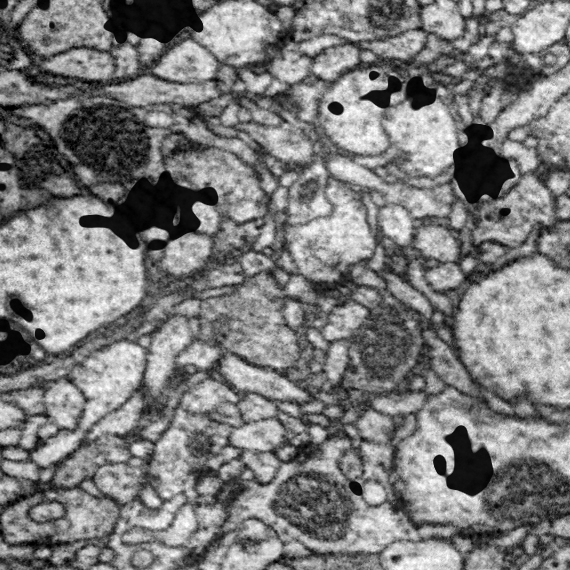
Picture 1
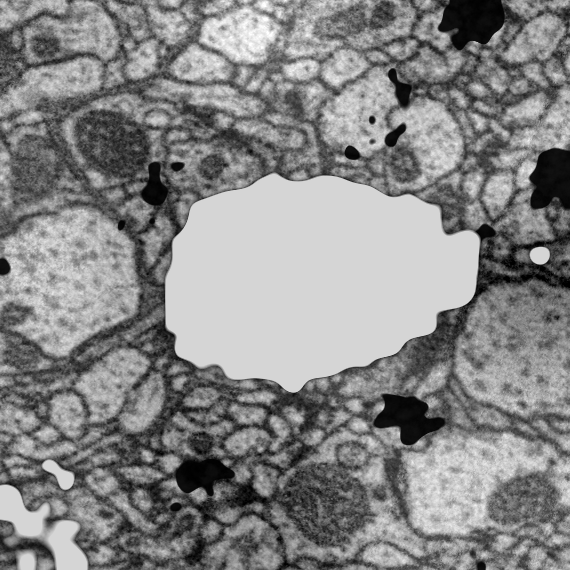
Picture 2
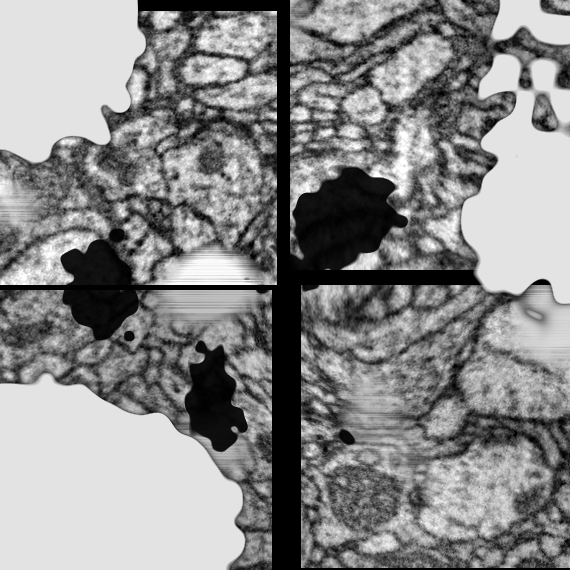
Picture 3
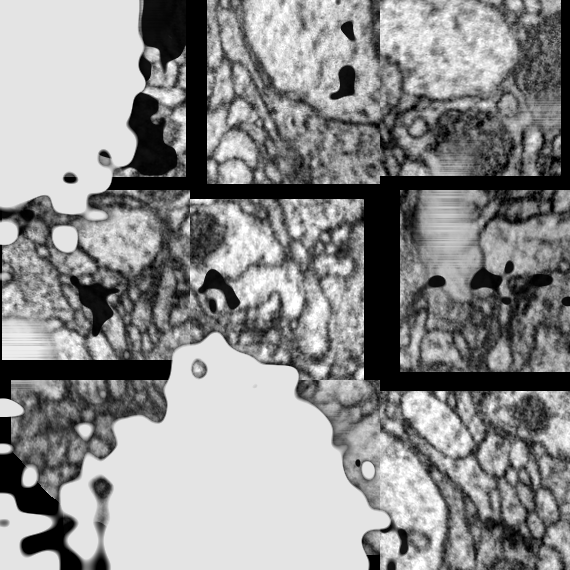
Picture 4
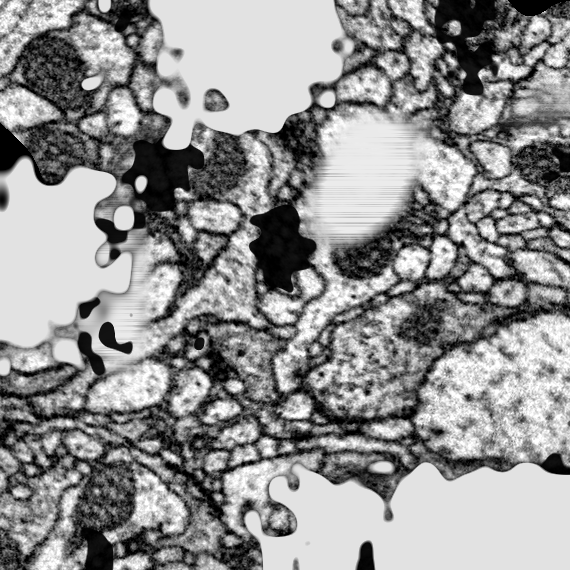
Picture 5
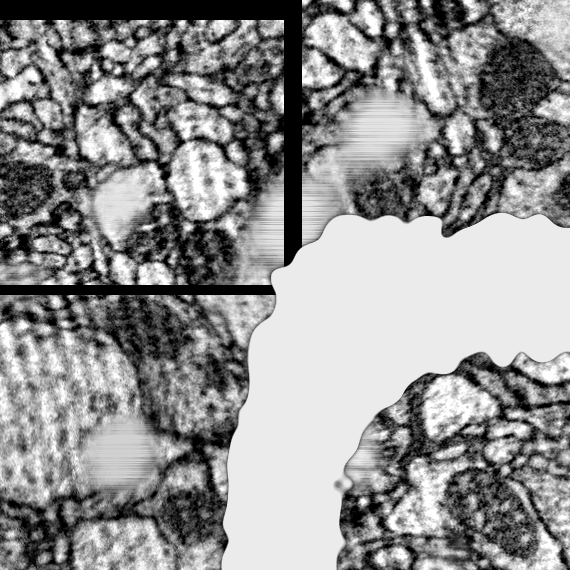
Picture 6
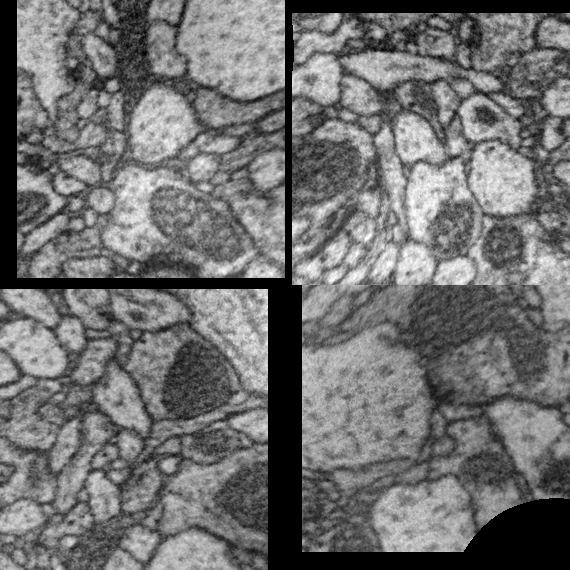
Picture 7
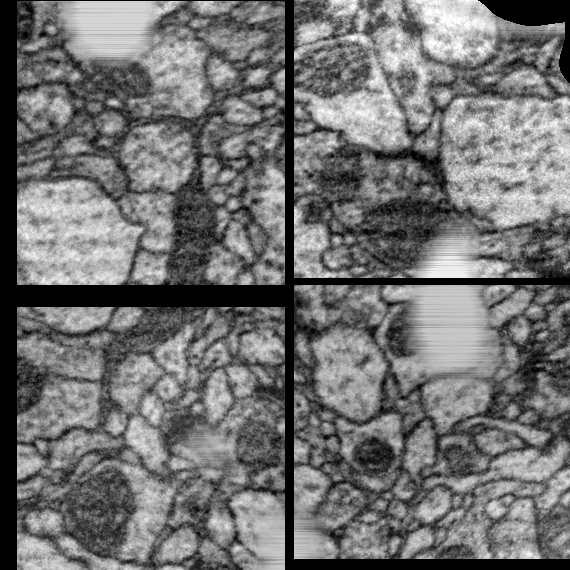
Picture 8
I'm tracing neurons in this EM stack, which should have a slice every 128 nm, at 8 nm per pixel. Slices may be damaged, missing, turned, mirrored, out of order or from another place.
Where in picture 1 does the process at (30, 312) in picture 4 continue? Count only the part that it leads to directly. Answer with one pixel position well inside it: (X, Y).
(359, 0)

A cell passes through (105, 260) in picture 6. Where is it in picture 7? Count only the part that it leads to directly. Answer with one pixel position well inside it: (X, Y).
(390, 169)

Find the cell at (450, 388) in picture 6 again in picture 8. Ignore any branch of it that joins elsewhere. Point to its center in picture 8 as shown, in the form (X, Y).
(158, 156)

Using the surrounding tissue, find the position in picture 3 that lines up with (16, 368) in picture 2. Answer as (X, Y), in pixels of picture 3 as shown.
(308, 50)

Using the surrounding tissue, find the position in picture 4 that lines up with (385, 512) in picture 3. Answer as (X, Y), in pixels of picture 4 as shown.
(489, 125)

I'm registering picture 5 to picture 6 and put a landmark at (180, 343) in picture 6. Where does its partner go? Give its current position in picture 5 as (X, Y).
(382, 344)

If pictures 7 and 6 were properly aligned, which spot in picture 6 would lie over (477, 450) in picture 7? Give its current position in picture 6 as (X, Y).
(174, 490)

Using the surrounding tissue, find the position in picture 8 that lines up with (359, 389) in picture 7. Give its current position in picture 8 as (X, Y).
(504, 183)

